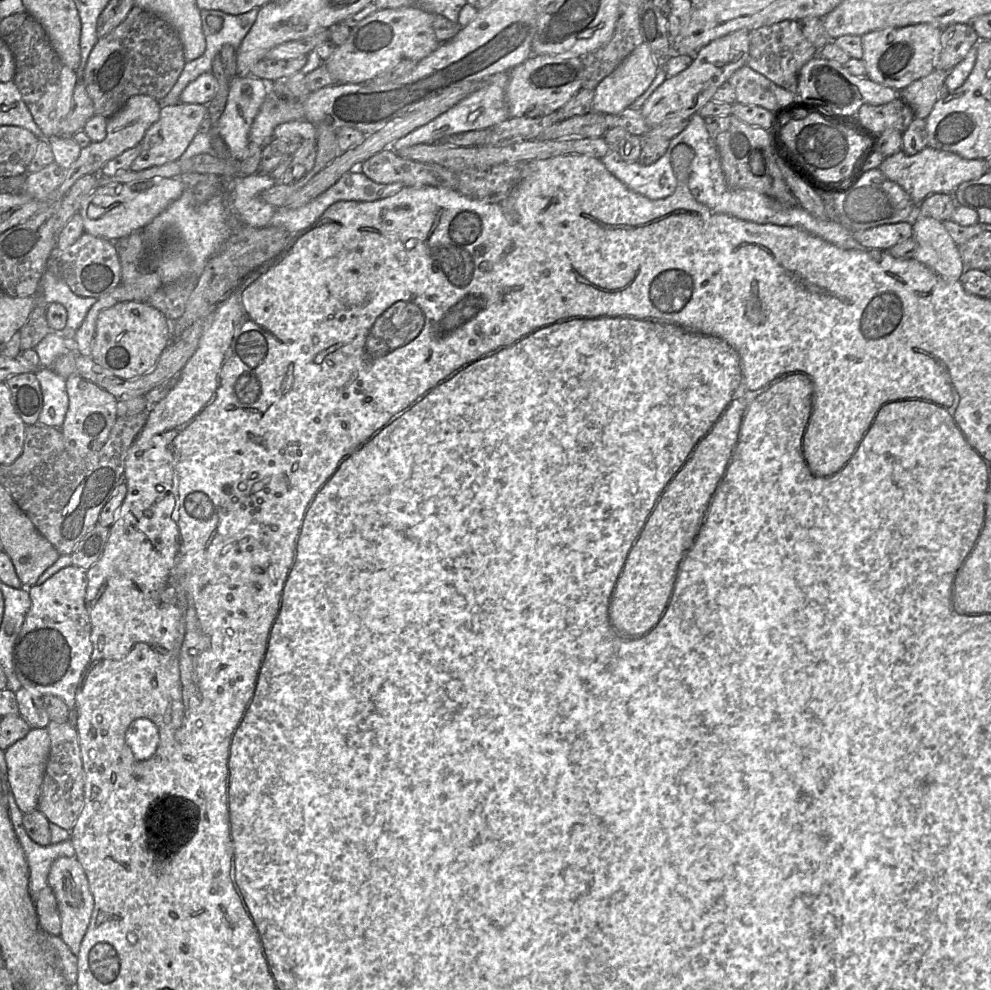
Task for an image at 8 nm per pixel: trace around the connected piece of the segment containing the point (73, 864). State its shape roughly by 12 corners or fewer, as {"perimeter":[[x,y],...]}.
{"perimeter":[[59,857],[48,885],[60,937],[77,956],[94,908],[76,857]]}

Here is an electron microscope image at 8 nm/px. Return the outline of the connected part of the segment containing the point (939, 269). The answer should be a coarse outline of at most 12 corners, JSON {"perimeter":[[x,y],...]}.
{"perimeter":[[917,213],[913,258],[948,281],[965,267],[943,223]]}

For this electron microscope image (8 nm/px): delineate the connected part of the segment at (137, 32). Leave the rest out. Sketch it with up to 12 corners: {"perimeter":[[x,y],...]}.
{"perimeter":[[134,5],[93,47],[95,115],[164,98],[185,63],[176,29]]}

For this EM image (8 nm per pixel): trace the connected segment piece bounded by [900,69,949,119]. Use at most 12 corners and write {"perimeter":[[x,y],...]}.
{"perimeter":[[934,69],[900,91],[915,117],[929,116],[948,72]]}

